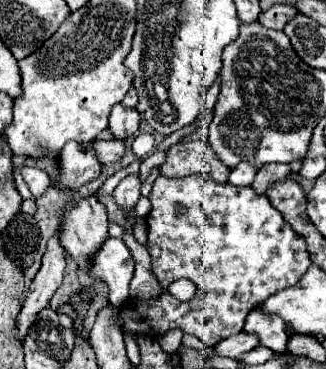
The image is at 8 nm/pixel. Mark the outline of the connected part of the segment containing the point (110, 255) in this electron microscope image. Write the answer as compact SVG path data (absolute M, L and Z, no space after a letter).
M108 237L100 247L100 253L92 257L90 271L78 269L76 273L82 287L92 285L92 281L104 281L108 285L110 303L118 307L130 297L128 285L134 273L134 259L122 239Z

